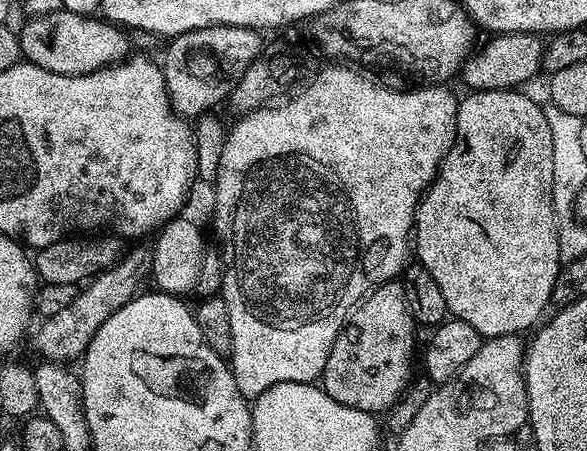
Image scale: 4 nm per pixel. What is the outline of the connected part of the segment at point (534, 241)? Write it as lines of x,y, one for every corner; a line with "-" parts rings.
486,90
485,92
467,93
468,97
461,99
456,106
456,137
450,146
450,150
444,155
444,160
440,164
436,173
435,180
428,185
428,191
420,198
420,204
416,208
416,222
414,225
414,256
415,259
426,270
430,270
430,275
434,277
434,282
438,282
438,286
442,289
442,295
446,298
446,306
449,313
455,319
462,322
470,322
470,326
474,326
474,330
478,330
481,338
491,338
493,336
515,336
517,334
524,334
524,331
535,329
541,323
542,317
545,315
544,307
549,307
552,304
552,291
554,290
554,278
558,278
562,261
558,254
558,234
556,233
556,215
552,209
552,183
554,182
554,157
552,157
552,149
550,143
550,126
546,123
546,114
543,107
538,103
535,104
528,96
523,96
523,91
520,90

